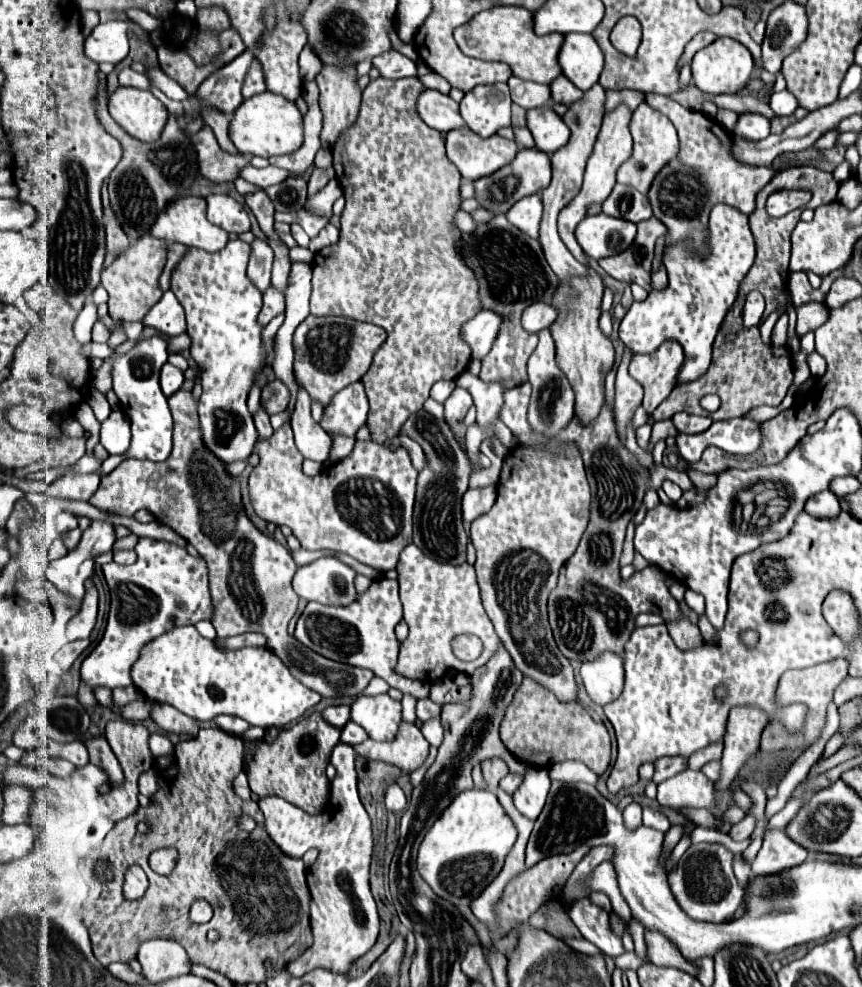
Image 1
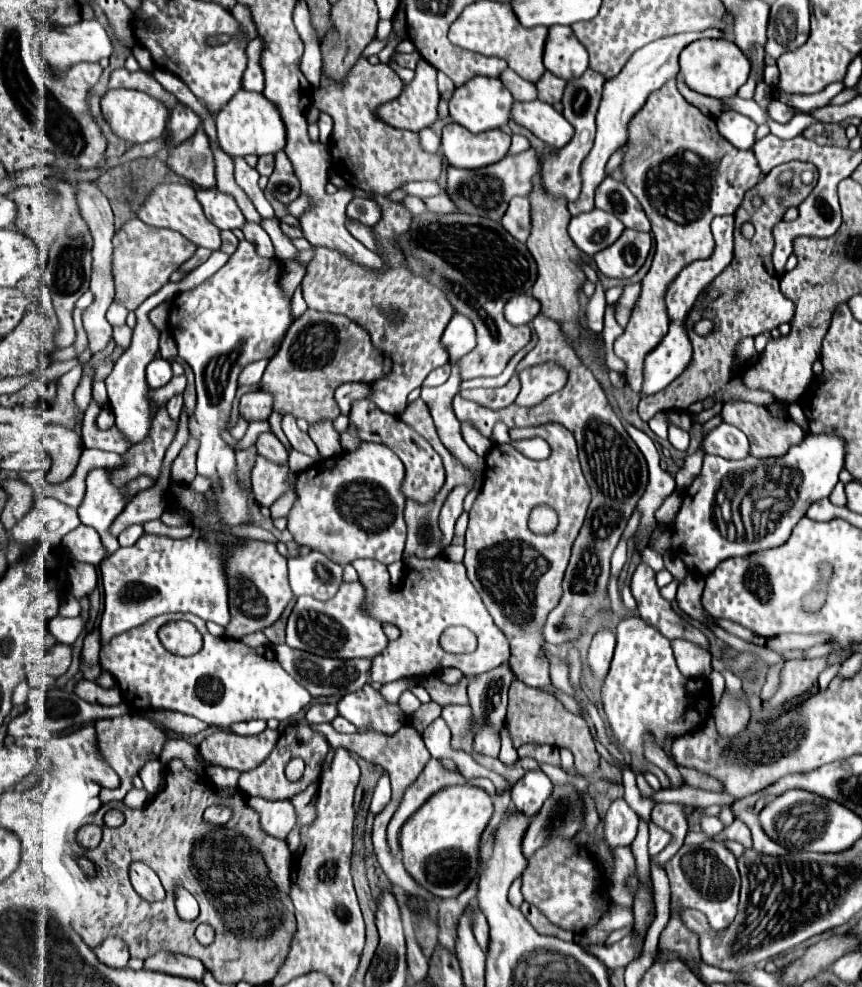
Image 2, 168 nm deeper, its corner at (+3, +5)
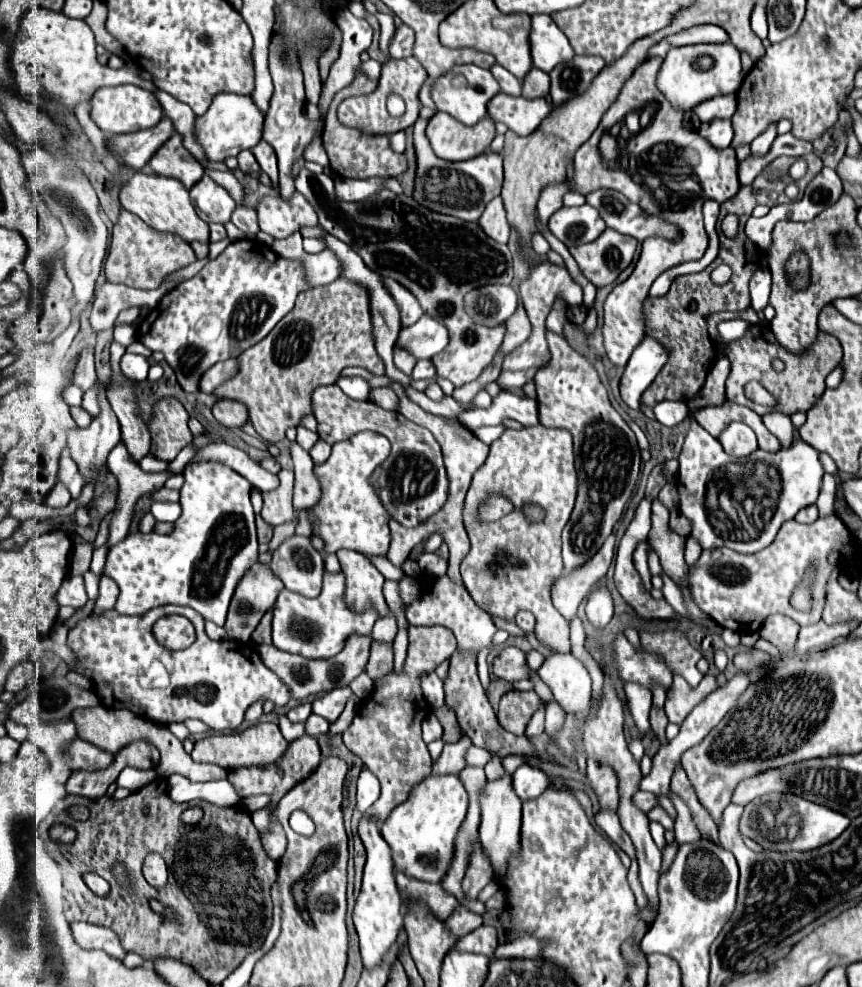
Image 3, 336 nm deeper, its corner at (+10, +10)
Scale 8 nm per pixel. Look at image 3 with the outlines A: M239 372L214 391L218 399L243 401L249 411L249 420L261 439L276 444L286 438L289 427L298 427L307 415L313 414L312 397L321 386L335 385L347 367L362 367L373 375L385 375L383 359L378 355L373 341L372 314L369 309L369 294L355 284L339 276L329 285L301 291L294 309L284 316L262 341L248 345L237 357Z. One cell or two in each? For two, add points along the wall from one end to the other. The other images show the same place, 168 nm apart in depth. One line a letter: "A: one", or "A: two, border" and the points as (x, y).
A: one

